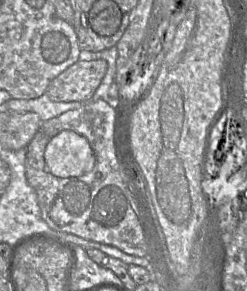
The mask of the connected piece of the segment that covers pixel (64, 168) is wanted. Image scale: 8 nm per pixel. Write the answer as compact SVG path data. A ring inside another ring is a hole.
M63 130L47 144L44 161L47 171L52 175L70 178L90 172L95 165L95 156L84 136Z

